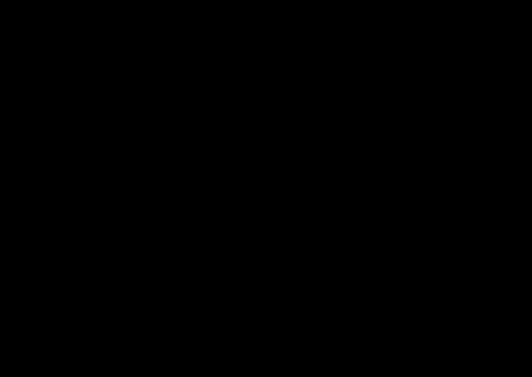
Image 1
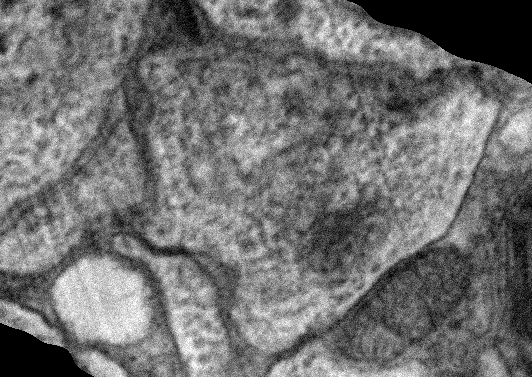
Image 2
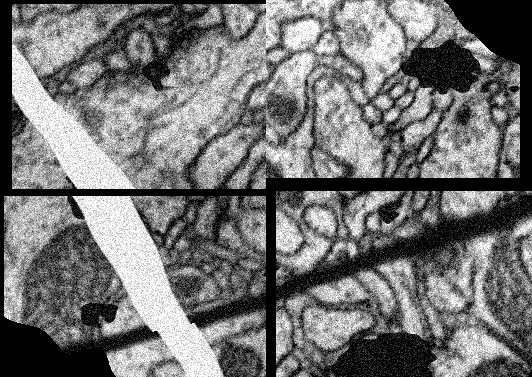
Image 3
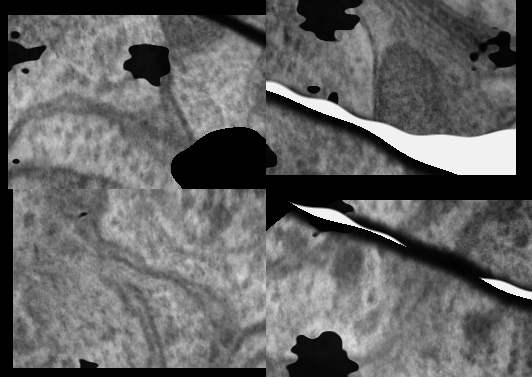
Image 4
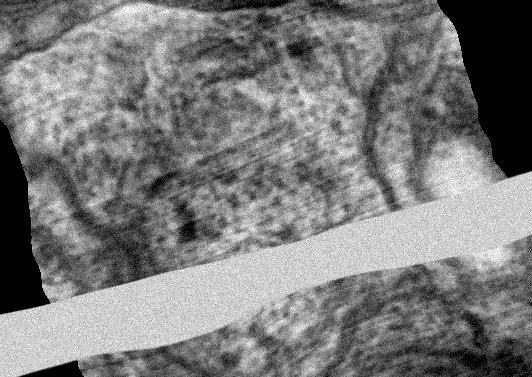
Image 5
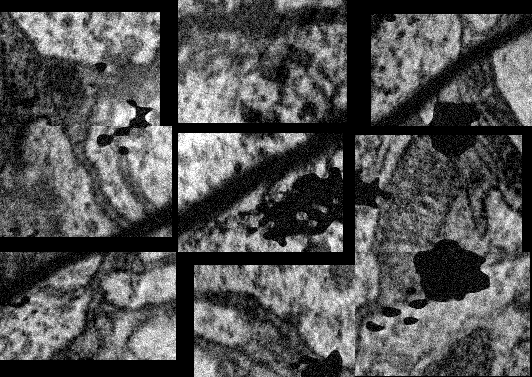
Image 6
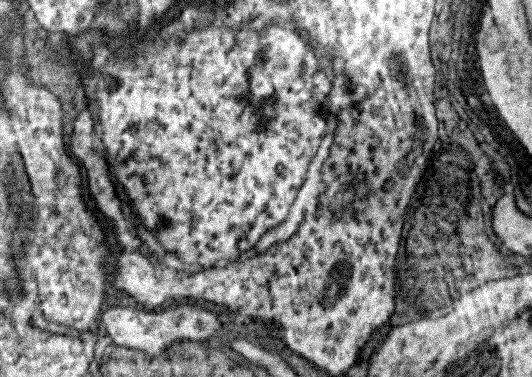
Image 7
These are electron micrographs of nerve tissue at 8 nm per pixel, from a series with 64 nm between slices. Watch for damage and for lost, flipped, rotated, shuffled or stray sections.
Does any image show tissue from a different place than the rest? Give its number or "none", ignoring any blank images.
3

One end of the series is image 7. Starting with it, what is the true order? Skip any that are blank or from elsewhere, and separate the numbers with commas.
7, 6, 5, 4, 2

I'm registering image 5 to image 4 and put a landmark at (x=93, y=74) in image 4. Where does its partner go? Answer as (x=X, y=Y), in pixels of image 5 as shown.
(x=335, y=96)

